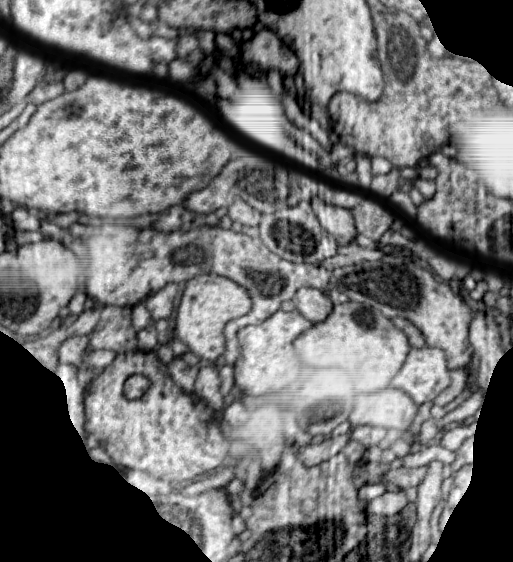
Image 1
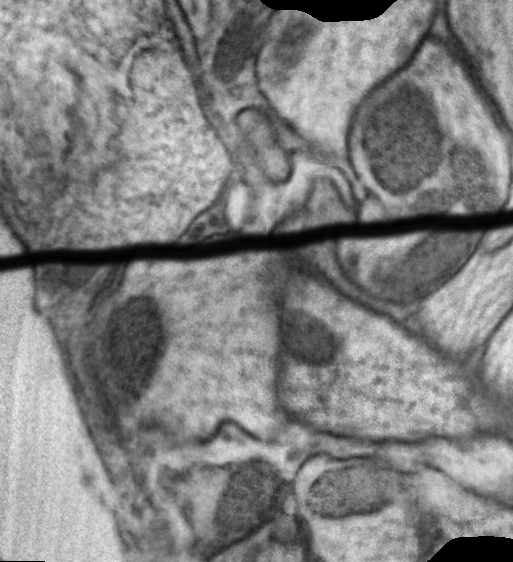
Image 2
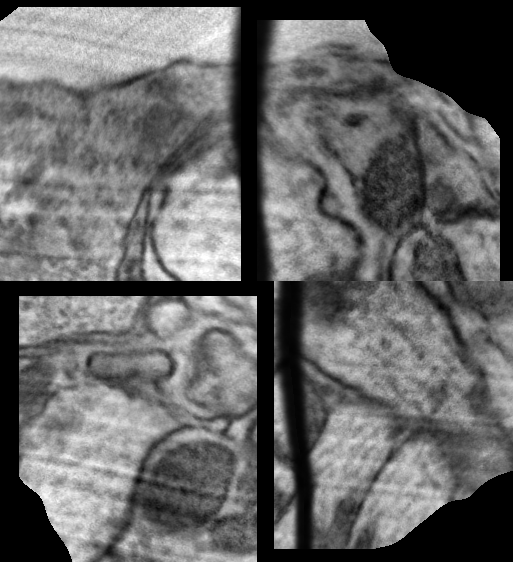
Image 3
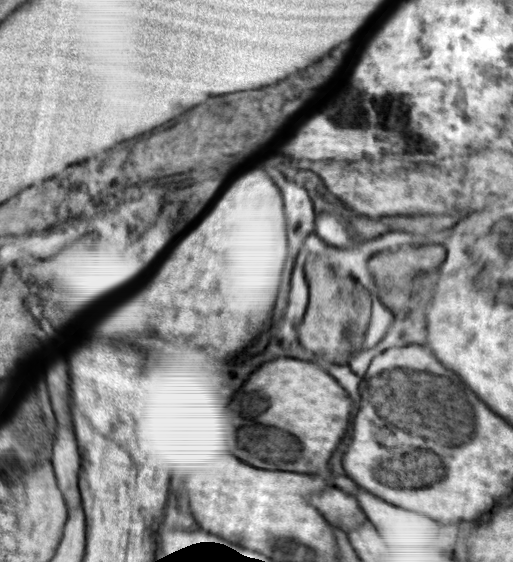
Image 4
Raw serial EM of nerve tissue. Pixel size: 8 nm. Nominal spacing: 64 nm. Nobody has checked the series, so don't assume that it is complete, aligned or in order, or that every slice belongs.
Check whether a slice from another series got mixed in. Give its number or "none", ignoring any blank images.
1

